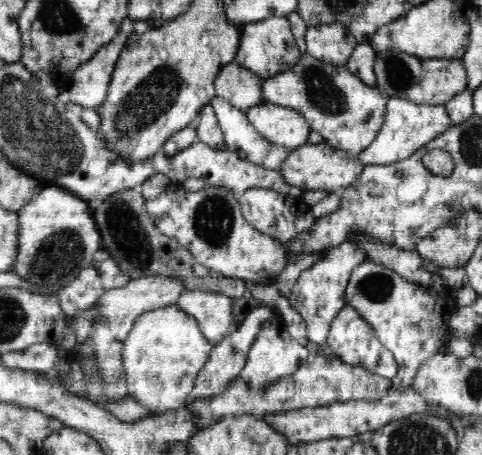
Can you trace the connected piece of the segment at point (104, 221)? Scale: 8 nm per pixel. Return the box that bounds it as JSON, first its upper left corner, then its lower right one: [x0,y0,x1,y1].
[94,185,246,300]

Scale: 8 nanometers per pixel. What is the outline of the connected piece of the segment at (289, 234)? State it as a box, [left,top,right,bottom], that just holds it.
[238,188,316,243]

